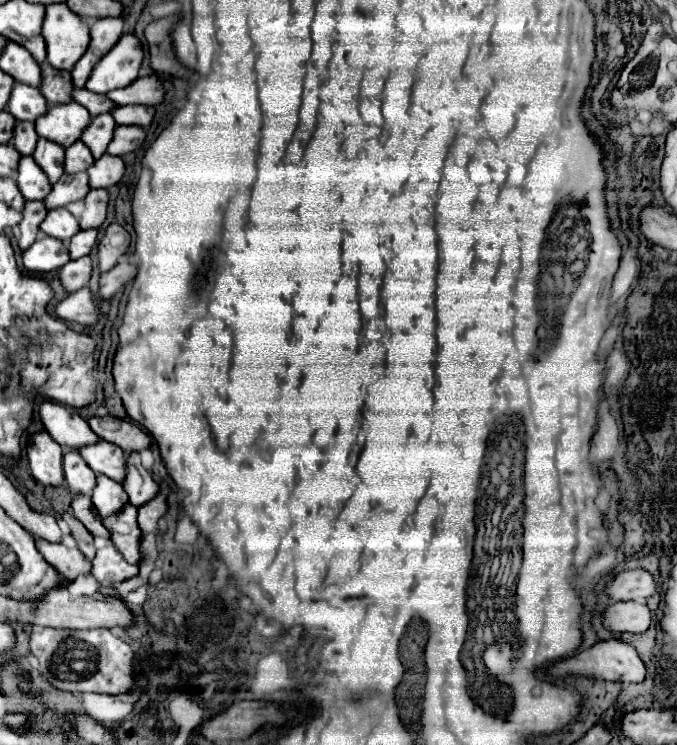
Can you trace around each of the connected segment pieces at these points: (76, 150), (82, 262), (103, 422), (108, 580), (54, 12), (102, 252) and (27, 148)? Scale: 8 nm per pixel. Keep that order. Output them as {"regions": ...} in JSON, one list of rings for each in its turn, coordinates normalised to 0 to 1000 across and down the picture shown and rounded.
{"regions":[[[[112,188],[106,196],[97,199],[97,215],[95,215],[95,228],[97,234],[112,234],[118,228],[127,228],[139,217],[136,204],[127,193]]],[[[124,344],[118,349],[106,349],[106,352],[95,354],[86,362],[86,373],[89,373],[89,381],[95,384],[97,392],[112,392],[121,384],[127,384],[127,379],[133,373],[133,365],[136,365],[133,346]]],[[[136,558],[130,561],[130,569],[151,591],[174,596],[186,609],[222,599],[222,585],[201,566],[177,564],[168,558],[151,558],[151,561]]],[[[165,730],[148,736],[142,741],[142,749],[136,752],[136,773],[148,781],[148,787],[168,787],[201,770],[204,760],[189,757]]],[[[97,5],[68,8],[62,48],[68,54],[71,83],[80,91],[95,94],[103,94],[118,81],[133,56],[130,32],[124,32]]],[[[162,301],[157,306],[154,319],[145,325],[145,360],[148,365],[160,365],[174,346],[186,338],[192,328],[192,314],[177,301]]],[[[24,164],[18,191],[21,191],[21,199],[24,199],[32,209],[47,207],[50,199],[53,199],[53,191],[56,191],[50,166],[47,166],[47,164]]]]}

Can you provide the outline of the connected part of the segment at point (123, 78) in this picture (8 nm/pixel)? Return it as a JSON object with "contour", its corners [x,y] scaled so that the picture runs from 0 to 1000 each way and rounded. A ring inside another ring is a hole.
{"contour":[[[183,46],[171,62],[136,91],[127,118],[142,126],[157,126],[171,118],[183,118],[204,105],[210,83],[210,62],[198,46]]]}

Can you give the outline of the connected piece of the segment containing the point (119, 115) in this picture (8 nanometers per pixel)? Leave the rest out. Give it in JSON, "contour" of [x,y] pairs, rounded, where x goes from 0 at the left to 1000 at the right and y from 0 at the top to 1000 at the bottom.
{"contour":[[[171,142],[162,153],[171,161],[171,166],[219,169],[225,164],[227,145],[225,142]]]}

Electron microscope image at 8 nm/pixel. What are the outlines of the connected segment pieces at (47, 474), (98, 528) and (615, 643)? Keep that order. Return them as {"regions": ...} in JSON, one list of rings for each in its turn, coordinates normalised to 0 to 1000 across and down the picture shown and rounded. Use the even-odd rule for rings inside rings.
{"regions":[[[[53,580],[38,596],[41,623],[47,639],[65,652],[89,652],[95,644],[92,636],[92,604],[71,580]]],[[[112,666],[103,677],[106,690],[127,703],[127,709],[139,717],[139,719],[157,719],[160,722],[160,711],[151,706],[151,695],[142,687],[142,682],[136,682],[136,671],[133,666]]],[[[901,856],[895,862],[880,862],[874,870],[860,872],[857,878],[821,889],[815,894],[815,905],[818,907],[836,907],[836,905],[860,905],[860,907],[877,907],[877,910],[889,910],[889,913],[916,913],[916,915],[948,915],[957,905],[942,872],[916,859],[916,856]]]]}

